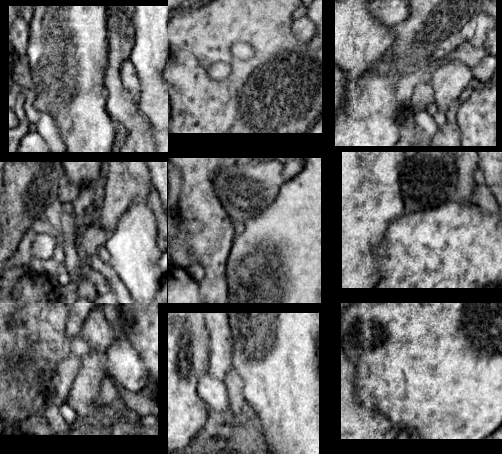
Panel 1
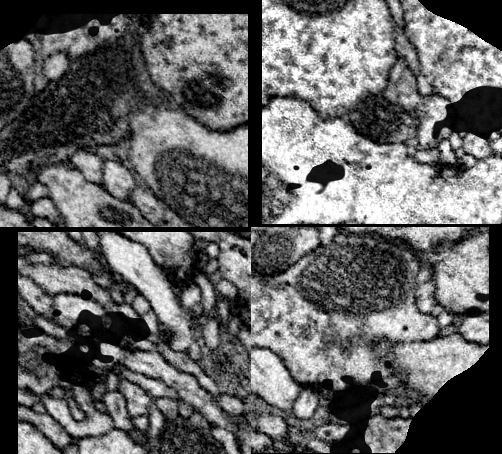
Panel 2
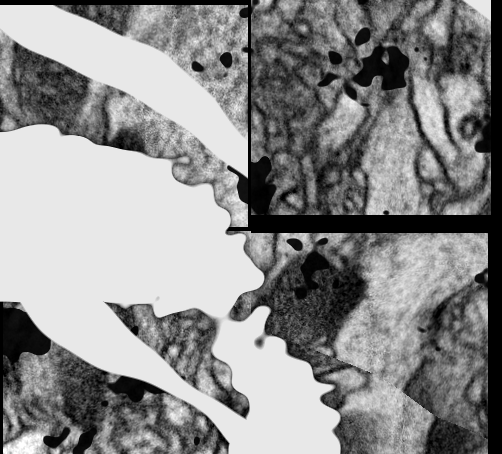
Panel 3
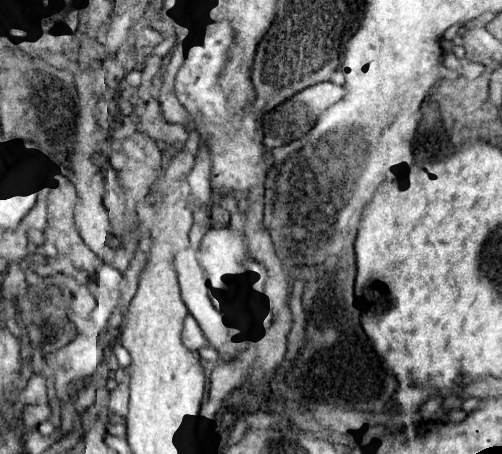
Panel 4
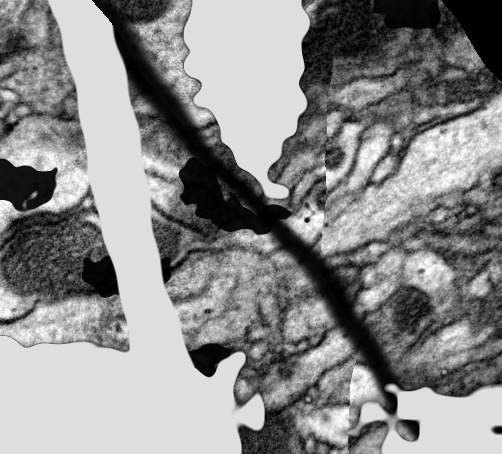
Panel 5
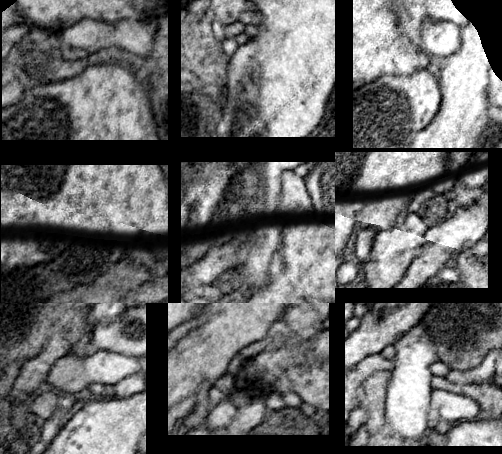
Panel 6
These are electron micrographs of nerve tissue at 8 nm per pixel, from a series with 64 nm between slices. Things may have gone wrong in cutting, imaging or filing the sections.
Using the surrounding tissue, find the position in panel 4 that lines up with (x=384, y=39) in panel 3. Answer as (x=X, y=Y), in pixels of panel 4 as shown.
(x=141, y=206)

